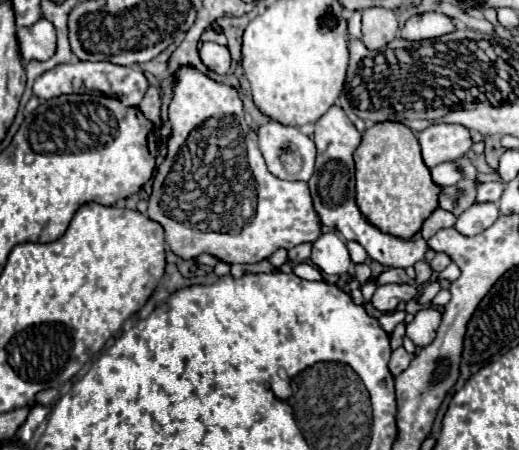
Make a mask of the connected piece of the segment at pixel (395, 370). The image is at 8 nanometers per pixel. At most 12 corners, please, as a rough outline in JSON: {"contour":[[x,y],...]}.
{"contour":[[404,348],[392,352],[388,368],[394,376],[410,366],[410,356]]}

